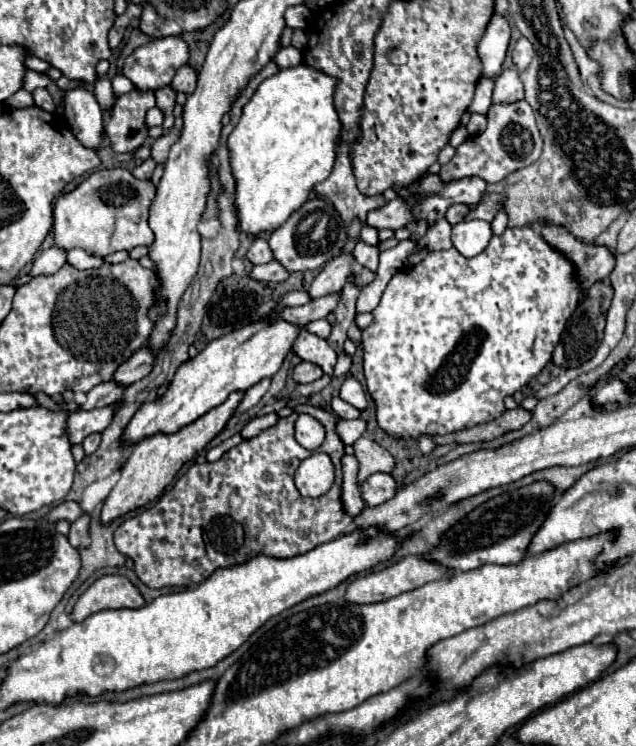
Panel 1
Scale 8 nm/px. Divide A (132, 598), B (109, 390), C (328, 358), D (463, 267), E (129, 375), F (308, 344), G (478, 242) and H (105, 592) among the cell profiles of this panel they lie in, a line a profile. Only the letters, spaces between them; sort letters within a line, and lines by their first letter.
A H
B
C F
D
E
G

